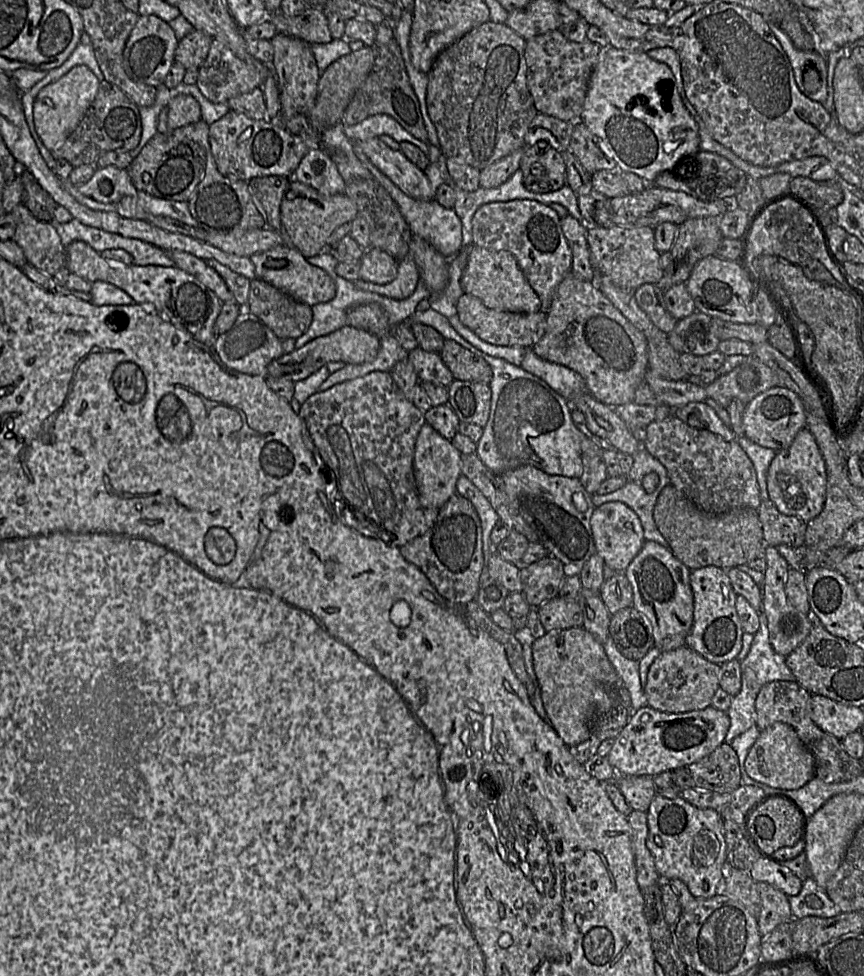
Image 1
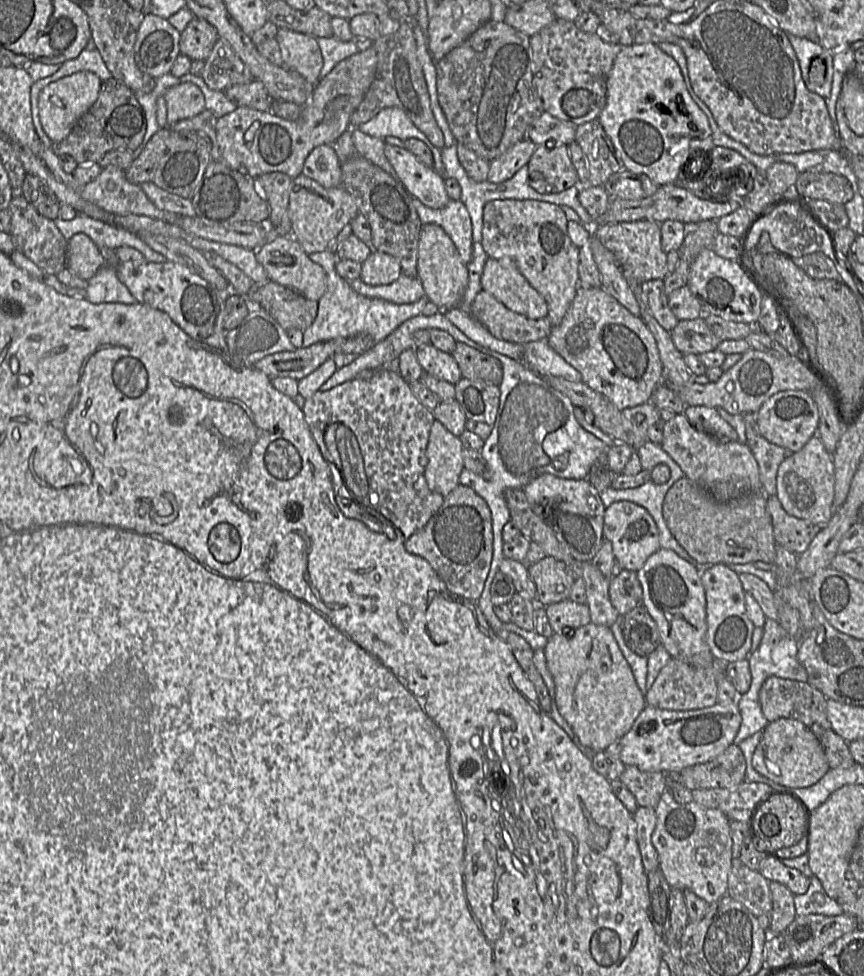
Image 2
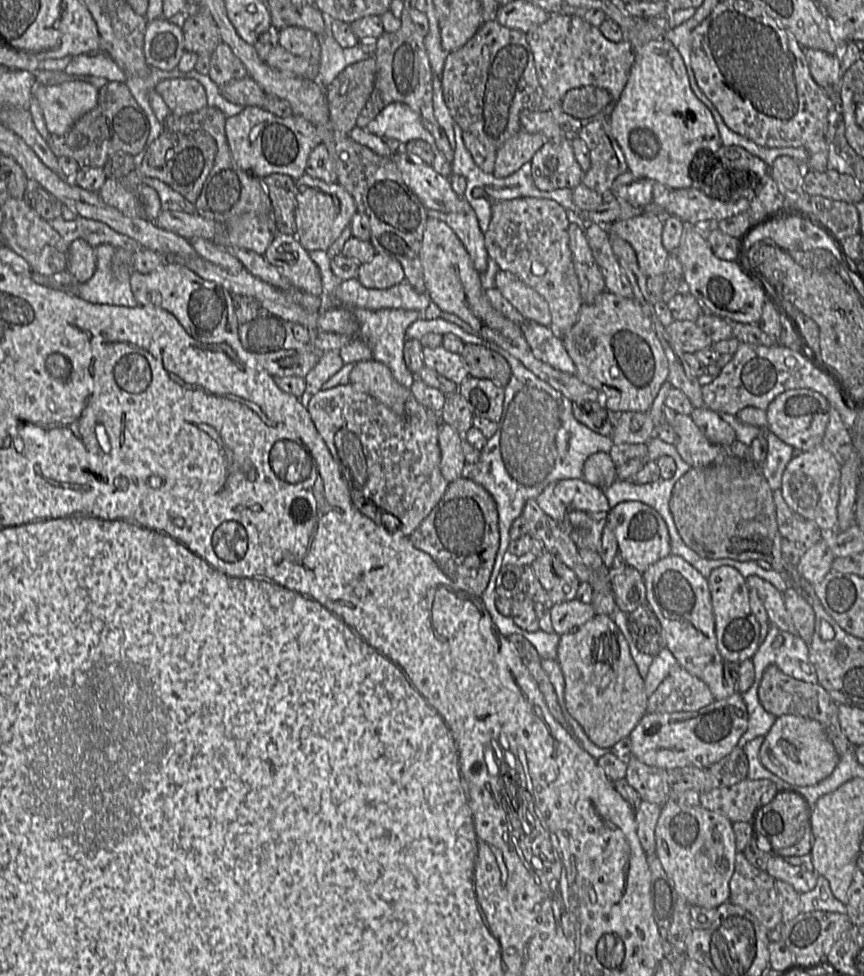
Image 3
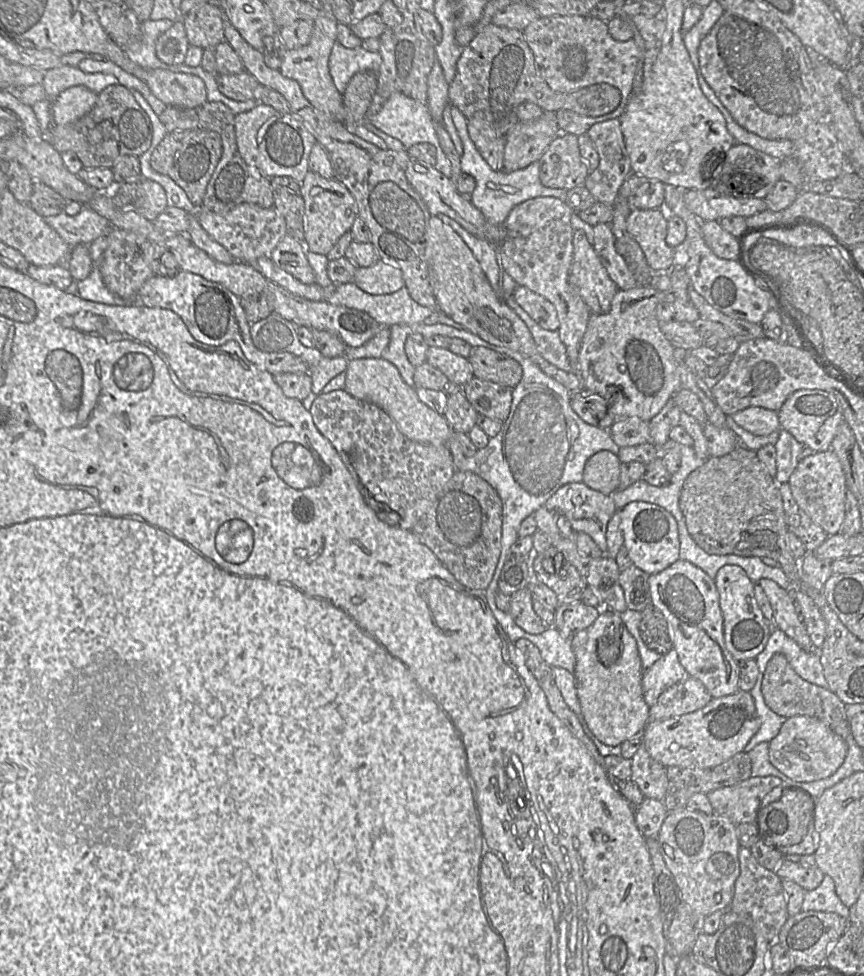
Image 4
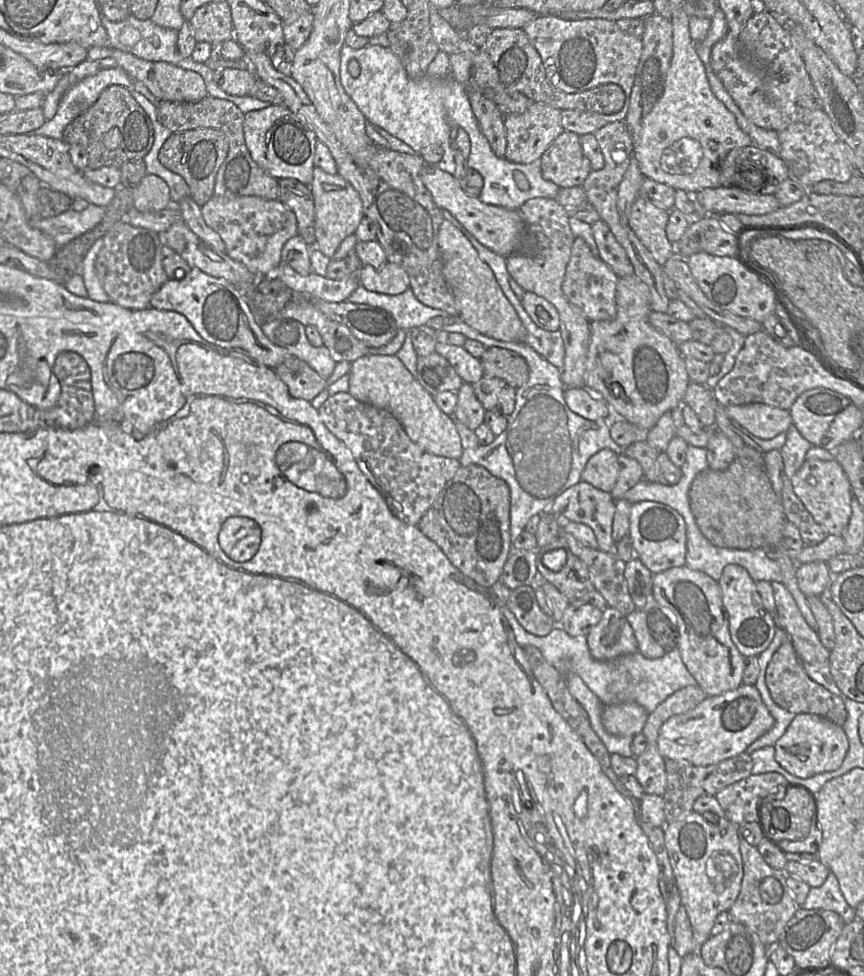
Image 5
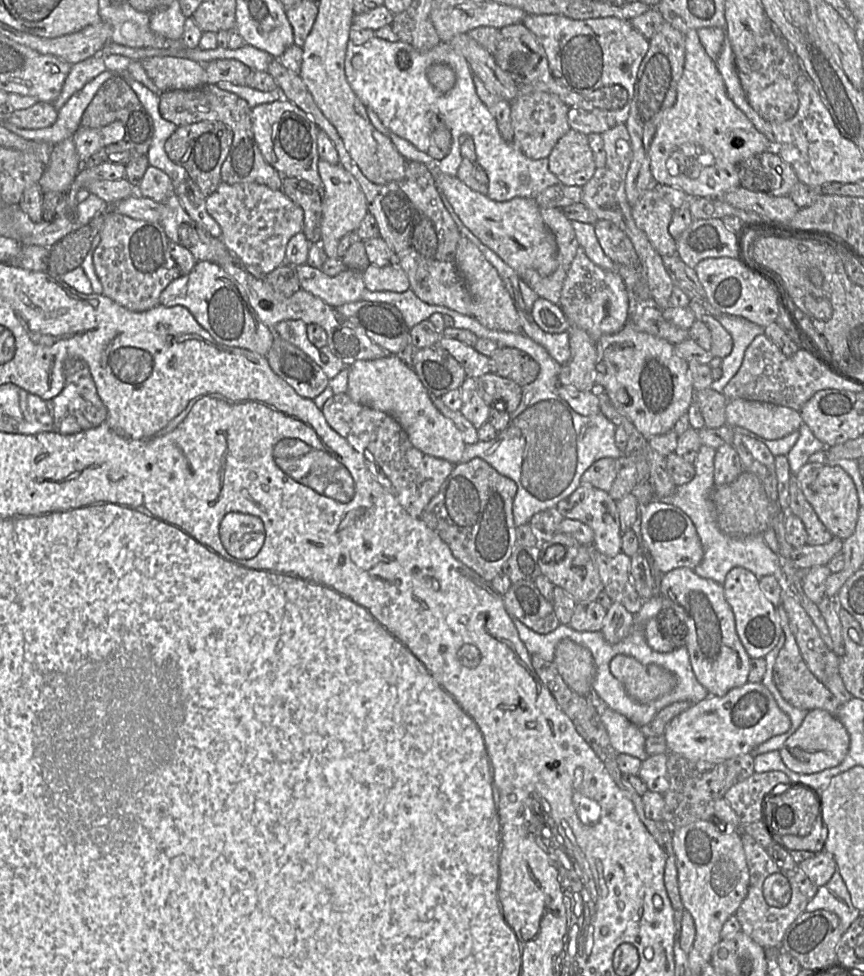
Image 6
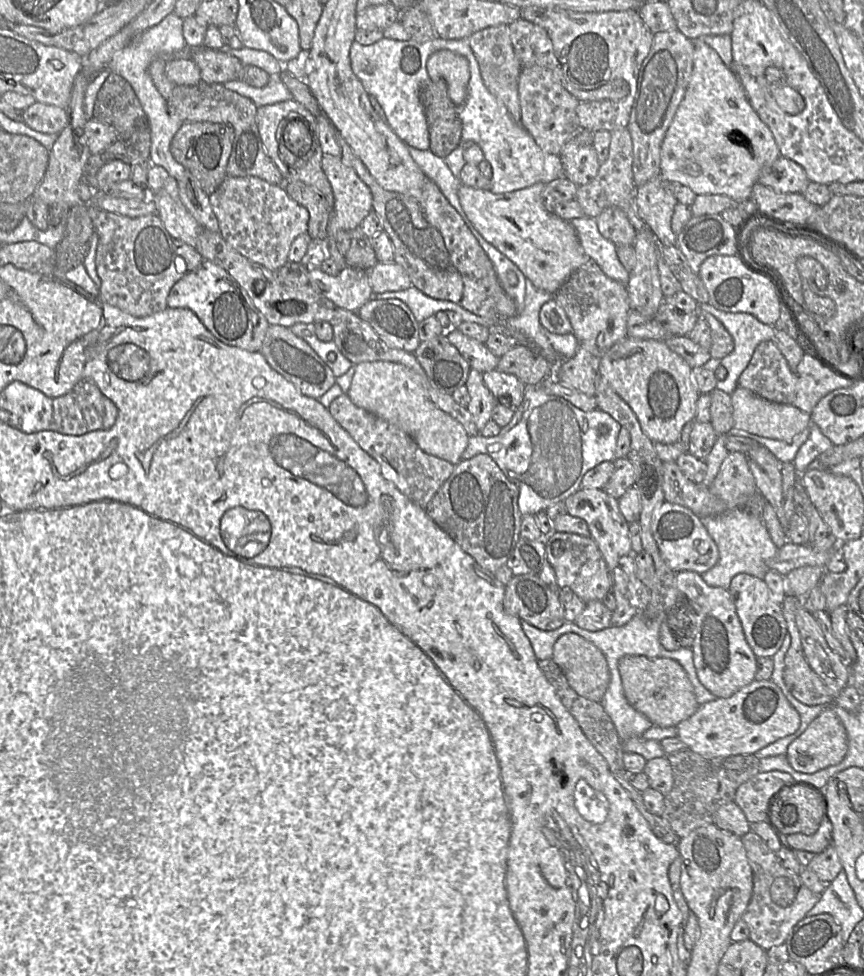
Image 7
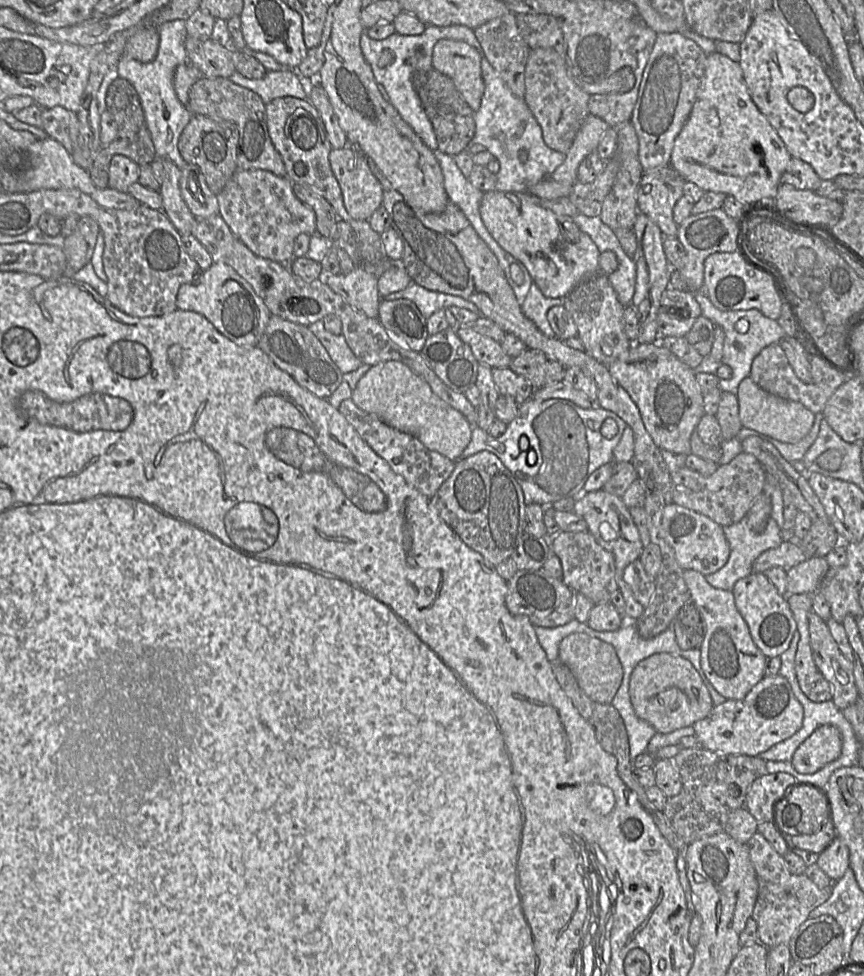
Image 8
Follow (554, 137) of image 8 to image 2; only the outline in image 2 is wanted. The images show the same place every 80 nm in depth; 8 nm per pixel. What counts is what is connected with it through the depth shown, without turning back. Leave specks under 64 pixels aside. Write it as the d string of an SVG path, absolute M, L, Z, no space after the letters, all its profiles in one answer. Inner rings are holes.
M529 138L514 144L508 151L490 161L487 181L501 183L514 176L522 167L527 165L537 145Z

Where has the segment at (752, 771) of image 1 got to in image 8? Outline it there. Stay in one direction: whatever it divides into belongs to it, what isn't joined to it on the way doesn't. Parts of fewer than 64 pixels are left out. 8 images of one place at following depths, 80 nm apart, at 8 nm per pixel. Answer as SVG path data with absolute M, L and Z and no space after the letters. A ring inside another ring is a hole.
M829 724L819 726L796 749L791 759L795 770L801 774L813 774L836 760L842 750L839 730Z

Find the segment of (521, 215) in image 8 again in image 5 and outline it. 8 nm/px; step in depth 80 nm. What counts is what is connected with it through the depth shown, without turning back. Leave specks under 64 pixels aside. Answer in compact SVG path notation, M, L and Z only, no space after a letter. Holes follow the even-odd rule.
M431 164L423 166L421 178L436 206L449 211L482 245L505 258L519 248L525 224L518 210L488 205L481 202L478 197L467 195L452 174Z

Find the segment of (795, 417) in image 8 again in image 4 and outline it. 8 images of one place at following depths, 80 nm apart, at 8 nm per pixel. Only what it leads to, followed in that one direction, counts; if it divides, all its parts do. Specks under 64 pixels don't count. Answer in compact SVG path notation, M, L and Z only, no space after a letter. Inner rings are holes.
M750 406L731 416L740 427L757 436L781 430L778 413L774 410Z

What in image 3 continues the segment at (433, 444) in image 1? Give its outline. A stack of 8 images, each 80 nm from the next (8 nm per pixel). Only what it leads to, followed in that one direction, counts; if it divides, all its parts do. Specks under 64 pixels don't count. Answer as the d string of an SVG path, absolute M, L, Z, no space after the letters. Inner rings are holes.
M440 422L438 445L441 453L441 474L448 483L451 483L462 477L462 470L465 465L462 436L449 424Z

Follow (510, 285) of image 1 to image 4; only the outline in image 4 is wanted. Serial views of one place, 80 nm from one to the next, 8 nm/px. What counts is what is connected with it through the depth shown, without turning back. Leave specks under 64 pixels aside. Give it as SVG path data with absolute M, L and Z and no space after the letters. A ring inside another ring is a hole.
M516 286L512 298L541 328L549 331L558 329L559 321L555 307L544 297L526 287Z

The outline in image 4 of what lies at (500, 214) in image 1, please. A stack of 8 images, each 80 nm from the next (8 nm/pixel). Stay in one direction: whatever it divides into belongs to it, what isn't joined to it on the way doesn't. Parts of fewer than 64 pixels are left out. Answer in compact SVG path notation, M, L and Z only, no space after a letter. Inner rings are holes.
M554 197L525 200L509 212L503 223L506 237L495 249L502 273L509 275L518 286L544 297L555 307L559 321L557 332L571 365L569 372L577 375L579 349L591 313L568 283L573 253L572 213L572 208Z

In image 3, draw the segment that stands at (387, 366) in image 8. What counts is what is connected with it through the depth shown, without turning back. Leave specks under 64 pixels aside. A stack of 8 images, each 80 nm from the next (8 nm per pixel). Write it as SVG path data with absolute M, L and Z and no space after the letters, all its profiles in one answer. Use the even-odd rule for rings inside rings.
M374 359L355 364L350 373L350 384L390 408L398 415L405 415L405 404L411 392L401 385L391 370Z

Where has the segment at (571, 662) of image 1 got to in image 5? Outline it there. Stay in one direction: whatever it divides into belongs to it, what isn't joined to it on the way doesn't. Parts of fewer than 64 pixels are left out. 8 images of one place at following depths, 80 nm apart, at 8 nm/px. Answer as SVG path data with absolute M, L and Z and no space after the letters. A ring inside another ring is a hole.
M609 606L586 638L590 654L596 660L614 660L638 651L637 640L626 616ZM635 702L604 705L601 722L605 731L611 735L635 736L642 732L648 714Z

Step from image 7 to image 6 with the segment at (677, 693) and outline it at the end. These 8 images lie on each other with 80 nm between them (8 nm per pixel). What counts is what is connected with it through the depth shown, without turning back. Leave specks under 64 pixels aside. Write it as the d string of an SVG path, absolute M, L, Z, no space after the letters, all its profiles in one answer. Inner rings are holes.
M616 655L609 667L629 697L638 703L652 702L670 693L677 684L670 670L656 664L644 665L630 656Z

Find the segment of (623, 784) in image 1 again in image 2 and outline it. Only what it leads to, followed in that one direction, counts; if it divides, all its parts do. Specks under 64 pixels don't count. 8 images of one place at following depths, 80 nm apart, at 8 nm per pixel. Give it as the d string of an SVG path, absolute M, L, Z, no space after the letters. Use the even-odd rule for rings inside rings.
M626 766L619 779L634 795L640 807L655 809L661 796L668 791L667 777L663 772L646 772L635 766Z

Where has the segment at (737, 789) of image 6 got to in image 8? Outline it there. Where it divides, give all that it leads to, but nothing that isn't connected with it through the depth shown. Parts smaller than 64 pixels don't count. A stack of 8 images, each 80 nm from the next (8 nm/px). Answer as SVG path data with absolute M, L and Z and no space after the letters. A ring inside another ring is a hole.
M786 772L756 778L747 791L745 808L758 822L773 821L775 803L795 781L795 777Z

